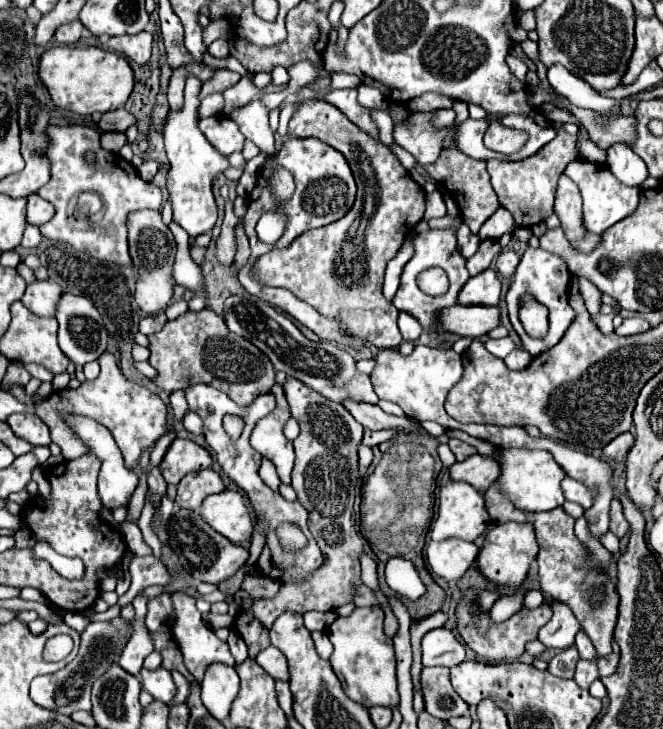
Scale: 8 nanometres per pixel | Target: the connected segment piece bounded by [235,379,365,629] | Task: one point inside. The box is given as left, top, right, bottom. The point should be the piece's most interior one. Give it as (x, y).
(325, 471)

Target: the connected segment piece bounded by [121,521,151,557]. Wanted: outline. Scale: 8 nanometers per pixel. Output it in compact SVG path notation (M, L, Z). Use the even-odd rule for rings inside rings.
M121 523L123 525L123 539L127 543L127 549L137 555L137 557L145 557L145 555L151 555L151 547L143 541L143 535L141 535L141 529L135 525L135 523Z

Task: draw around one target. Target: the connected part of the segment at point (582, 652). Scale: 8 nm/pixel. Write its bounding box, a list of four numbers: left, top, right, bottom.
[575,631,597,659]

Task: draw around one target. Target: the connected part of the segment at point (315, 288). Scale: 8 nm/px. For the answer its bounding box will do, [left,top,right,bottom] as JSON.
[253,101,425,349]

